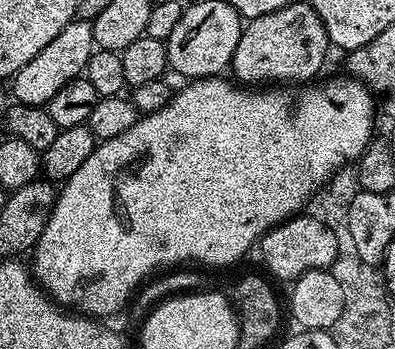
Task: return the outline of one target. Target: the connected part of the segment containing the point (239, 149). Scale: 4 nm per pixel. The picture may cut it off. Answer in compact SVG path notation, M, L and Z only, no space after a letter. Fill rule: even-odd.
M349 75L332 77L324 86L320 83L308 83L303 86L300 98L296 101L296 110L292 113L292 97L284 87L264 87L260 97L260 115L248 115L248 97L240 97L240 105L232 105L232 117L200 117L200 89L196 87L196 79L189 80L183 87L177 88L172 97L160 110L143 114L130 127L130 131L122 131L122 135L114 135L110 139L100 141L96 149L70 175L67 181L59 186L56 202L52 208L50 219L38 239L34 252L31 254L30 269L41 289L61 307L67 307L80 315L93 319L108 319L111 313L131 302L135 292L149 280L157 271L169 267L180 267L184 261L197 261L200 265L232 265L240 261L248 253L248 248L255 246L264 234L276 225L290 220L301 212L300 209L308 200L315 198L328 183L328 178L334 176L349 163L355 162L368 142L374 136L372 120L378 116L374 97L361 80Z

